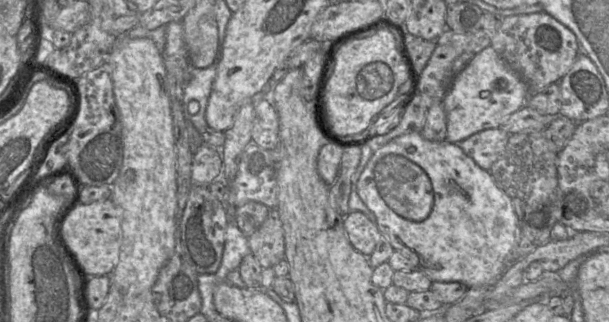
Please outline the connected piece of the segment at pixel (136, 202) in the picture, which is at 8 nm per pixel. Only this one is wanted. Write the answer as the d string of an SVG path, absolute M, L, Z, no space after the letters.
M119 35L111 52L107 57L107 63L111 66L111 77L113 82L113 93L115 103L119 110L122 126L122 143L123 143L123 161L120 169L119 176L112 184L112 202L122 211L122 243L119 253L119 261L111 274L111 283L114 284L123 295L138 295L149 290L156 282L161 268L171 258L175 251L175 213L177 206L177 174L176 174L176 153L174 148L173 138L173 123L171 100L166 90L166 69L163 63L161 52L157 49L154 42L149 38L130 38L125 35Z

